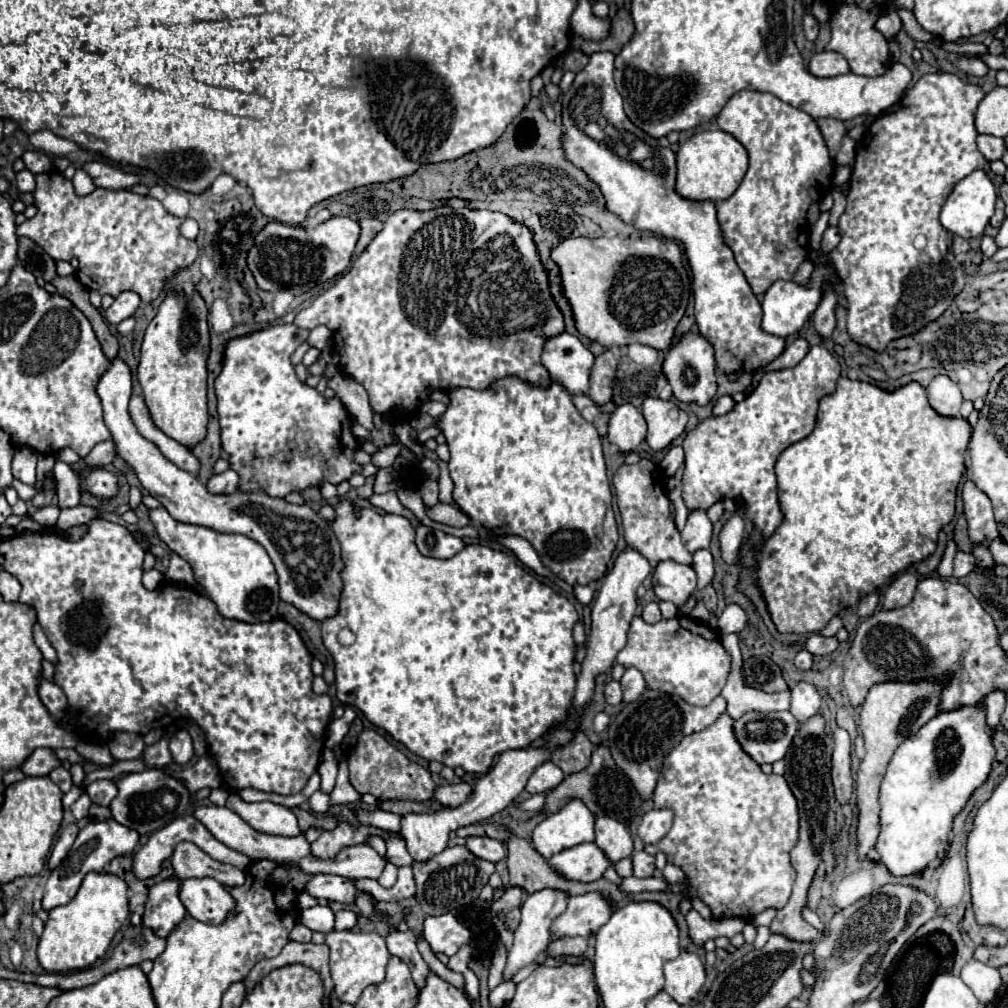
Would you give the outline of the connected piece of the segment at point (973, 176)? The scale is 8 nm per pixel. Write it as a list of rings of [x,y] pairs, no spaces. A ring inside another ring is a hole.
[[[976,169],[972,171],[968,177],[964,177],[962,181],[958,181],[952,189],[952,193],[948,195],[942,211],[940,211],[940,223],[944,225],[944,229],[948,229],[954,235],[960,235],[964,239],[972,239],[972,237],[980,237],[984,233],[984,227],[988,225],[992,213],[994,213],[994,203],[996,203],[996,187],[990,181],[990,177],[986,175],[986,171]]]

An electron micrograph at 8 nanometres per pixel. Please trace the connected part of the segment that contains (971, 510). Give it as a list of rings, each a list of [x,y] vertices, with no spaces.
[[[968,479],[962,485],[962,501],[968,521],[968,535],[972,543],[990,545],[990,541],[998,537],[998,525],[992,515],[990,499]]]

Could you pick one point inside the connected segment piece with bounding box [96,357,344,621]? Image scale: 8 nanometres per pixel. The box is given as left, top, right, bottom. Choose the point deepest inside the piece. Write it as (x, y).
(302, 546)

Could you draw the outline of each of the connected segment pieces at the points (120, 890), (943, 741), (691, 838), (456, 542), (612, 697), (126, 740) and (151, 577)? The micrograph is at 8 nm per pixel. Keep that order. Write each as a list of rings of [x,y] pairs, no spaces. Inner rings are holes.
[[[88,873],[76,893],[76,897],[50,911],[44,925],[44,933],[38,943],[38,961],[48,973],[80,971],[94,965],[104,957],[116,931],[126,921],[128,909],[128,885],[124,879],[112,873]]]
[[[982,703],[964,705],[952,711],[940,711],[926,725],[918,729],[916,735],[910,735],[894,753],[888,771],[884,775],[880,787],[880,835],[876,849],[880,853],[880,863],[888,867],[888,871],[896,877],[920,873],[928,867],[932,859],[948,845],[948,835],[952,831],[954,817],[964,809],[968,797],[978,789],[992,767],[994,745],[992,745],[992,729],[986,725],[986,709]]]
[[[720,715],[710,727],[698,731],[698,733],[690,733],[686,735],[674,749],[672,753],[664,759],[664,767],[662,767],[662,775],[658,779],[658,785],[654,789],[654,807],[660,809],[660,807],[670,807],[674,811],[674,825],[672,829],[666,833],[666,837],[658,843],[658,849],[666,855],[666,859],[678,867],[682,867],[682,871],[686,873],[686,877],[690,879],[690,883],[698,889],[698,895],[700,899],[710,907],[712,911],[712,917],[714,919],[730,919],[730,917],[738,917],[738,919],[744,919],[744,921],[750,921],[752,917],[756,917],[758,913],[766,911],[766,909],[782,909],[788,899],[790,899],[790,893],[792,893],[792,885],[794,885],[794,879],[796,879],[796,871],[794,867],[790,865],[790,849],[796,845],[798,841],[798,805],[796,805],[796,799],[792,795],[792,791],[788,789],[788,783],[782,775],[764,775],[760,771],[760,767],[740,749],[738,741],[734,739],[734,733],[732,733],[732,719],[728,715]]]
[[[418,525],[416,527],[416,547],[426,557],[450,559],[464,549],[464,543],[460,537]]]
[[[608,681],[606,687],[604,687],[604,697],[606,697],[606,703],[610,705],[618,705],[622,701],[622,689],[620,689],[620,683],[618,681]]]
[[[116,733],[112,737],[112,741],[108,743],[110,753],[114,755],[114,759],[122,761],[122,759],[138,759],[144,751],[144,741],[140,735],[132,735],[132,733]]]
[[[150,569],[150,571],[146,571],[146,573],[144,573],[142,585],[144,585],[146,589],[154,591],[154,589],[158,589],[162,583],[164,583],[164,575],[162,575],[160,571],[156,571],[156,569]]]

